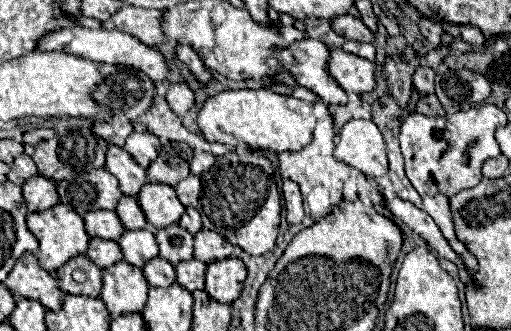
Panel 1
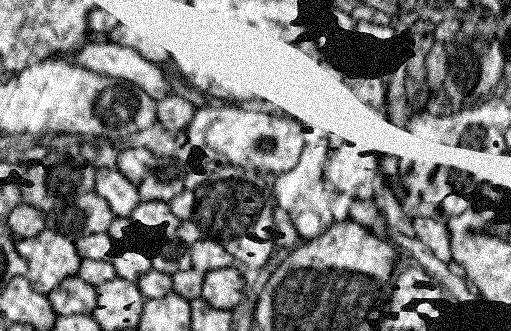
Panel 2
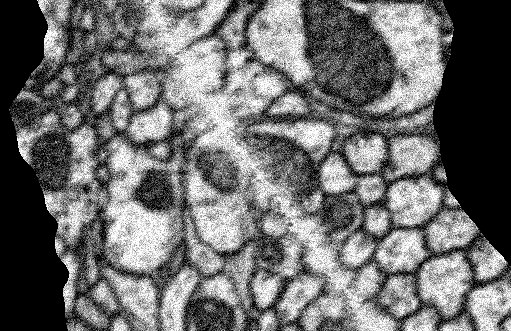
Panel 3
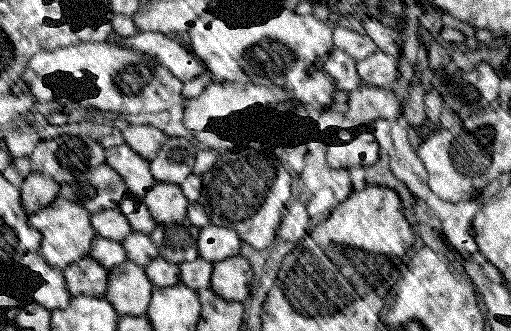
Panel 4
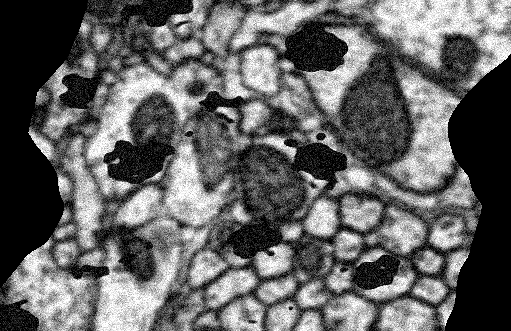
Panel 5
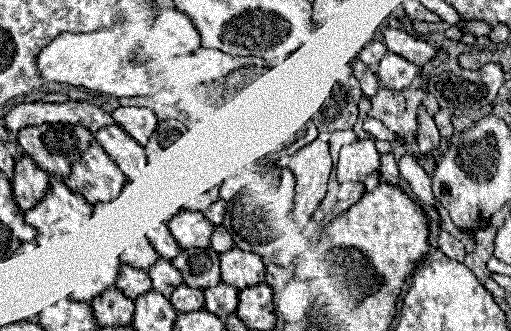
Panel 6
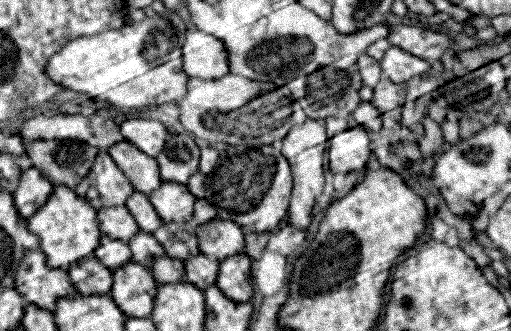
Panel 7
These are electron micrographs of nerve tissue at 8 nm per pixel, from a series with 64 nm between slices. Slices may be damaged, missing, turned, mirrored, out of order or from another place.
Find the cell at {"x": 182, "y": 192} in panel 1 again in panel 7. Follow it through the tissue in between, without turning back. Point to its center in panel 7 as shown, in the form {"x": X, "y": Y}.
{"x": 196, "y": 185}

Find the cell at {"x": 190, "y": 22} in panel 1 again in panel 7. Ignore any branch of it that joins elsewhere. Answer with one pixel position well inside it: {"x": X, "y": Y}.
{"x": 322, "y": 73}

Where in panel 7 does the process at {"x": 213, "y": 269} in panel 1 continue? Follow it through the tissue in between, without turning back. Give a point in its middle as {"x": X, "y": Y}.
{"x": 235, "y": 274}

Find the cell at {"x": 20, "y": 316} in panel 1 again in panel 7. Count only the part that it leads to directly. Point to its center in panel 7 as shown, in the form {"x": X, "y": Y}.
{"x": 41, "y": 325}

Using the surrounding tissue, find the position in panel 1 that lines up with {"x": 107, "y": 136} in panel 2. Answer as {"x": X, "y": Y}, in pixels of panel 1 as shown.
{"x": 116, "y": 116}

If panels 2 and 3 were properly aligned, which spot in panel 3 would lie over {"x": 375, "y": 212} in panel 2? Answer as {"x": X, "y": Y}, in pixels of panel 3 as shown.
{"x": 237, "y": 23}

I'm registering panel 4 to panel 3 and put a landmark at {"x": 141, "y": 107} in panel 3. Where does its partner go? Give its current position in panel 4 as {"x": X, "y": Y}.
{"x": 351, "y": 66}

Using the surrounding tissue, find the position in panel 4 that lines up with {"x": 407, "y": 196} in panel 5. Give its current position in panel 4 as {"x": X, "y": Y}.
{"x": 258, "y": 320}

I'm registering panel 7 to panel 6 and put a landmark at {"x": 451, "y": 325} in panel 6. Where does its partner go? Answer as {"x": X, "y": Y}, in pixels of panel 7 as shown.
{"x": 441, "y": 310}

